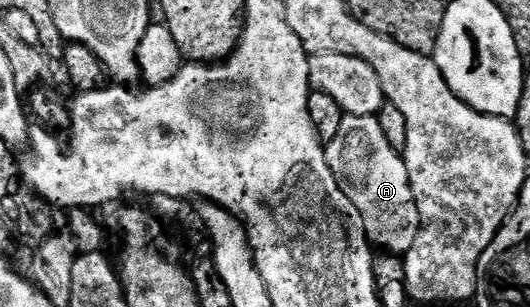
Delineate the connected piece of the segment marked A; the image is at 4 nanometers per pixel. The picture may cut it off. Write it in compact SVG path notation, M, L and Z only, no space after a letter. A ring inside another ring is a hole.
M344 115L337 138L326 141L325 147L329 170L333 170L349 202L357 206L372 245L379 247L380 244L391 252L406 254L419 233L419 211L409 182L409 170L400 149L389 146L379 117Z

